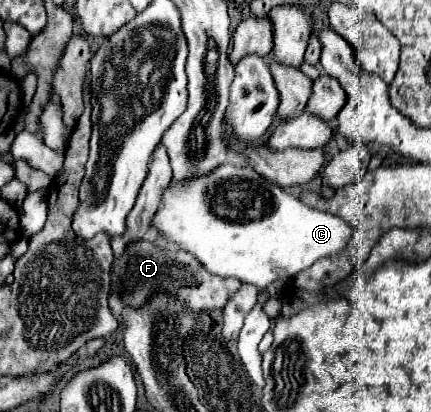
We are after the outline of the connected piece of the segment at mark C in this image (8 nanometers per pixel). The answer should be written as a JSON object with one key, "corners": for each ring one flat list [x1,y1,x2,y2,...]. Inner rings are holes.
{"corners":[[234,164,216,168,208,178,192,178,192,182,170,184,164,190,162,206,158,208,152,224,168,242,194,254,212,274,252,282,262,290,276,278,292,276,294,266,298,274,320,258,340,254,352,238,352,228,342,218,306,206,298,198,286,194,280,186,264,180,252,166],[232,178,246,182,246,192,242,194,252,196,252,220,232,222,216,216,212,210,208,188]]}

